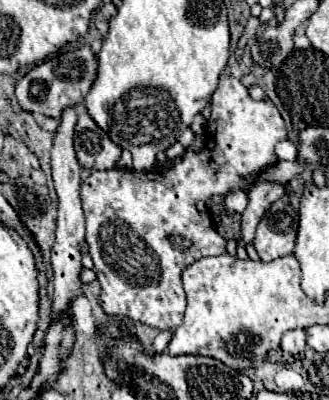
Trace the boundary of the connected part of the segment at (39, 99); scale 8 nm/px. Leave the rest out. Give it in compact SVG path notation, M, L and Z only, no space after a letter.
M82 45L74 51L54 55L46 59L42 65L28 71L18 83L16 83L16 99L20 107L28 113L42 113L52 119L60 119L62 111L68 107L76 107L84 103L88 91L92 89L92 83L96 81L98 71L98 59L92 53L90 45Z

